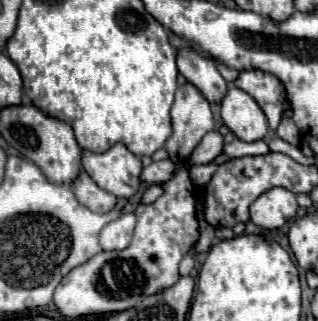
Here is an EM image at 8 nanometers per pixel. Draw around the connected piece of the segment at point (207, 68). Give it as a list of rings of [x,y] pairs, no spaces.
[[[170,34],[170,42],[178,50],[176,52],[178,72],[190,84],[194,84],[208,102],[220,104],[228,92],[228,82],[220,76],[220,72],[216,70],[216,64],[200,56],[198,52],[194,52],[194,48],[186,48],[186,42],[176,34]]]

